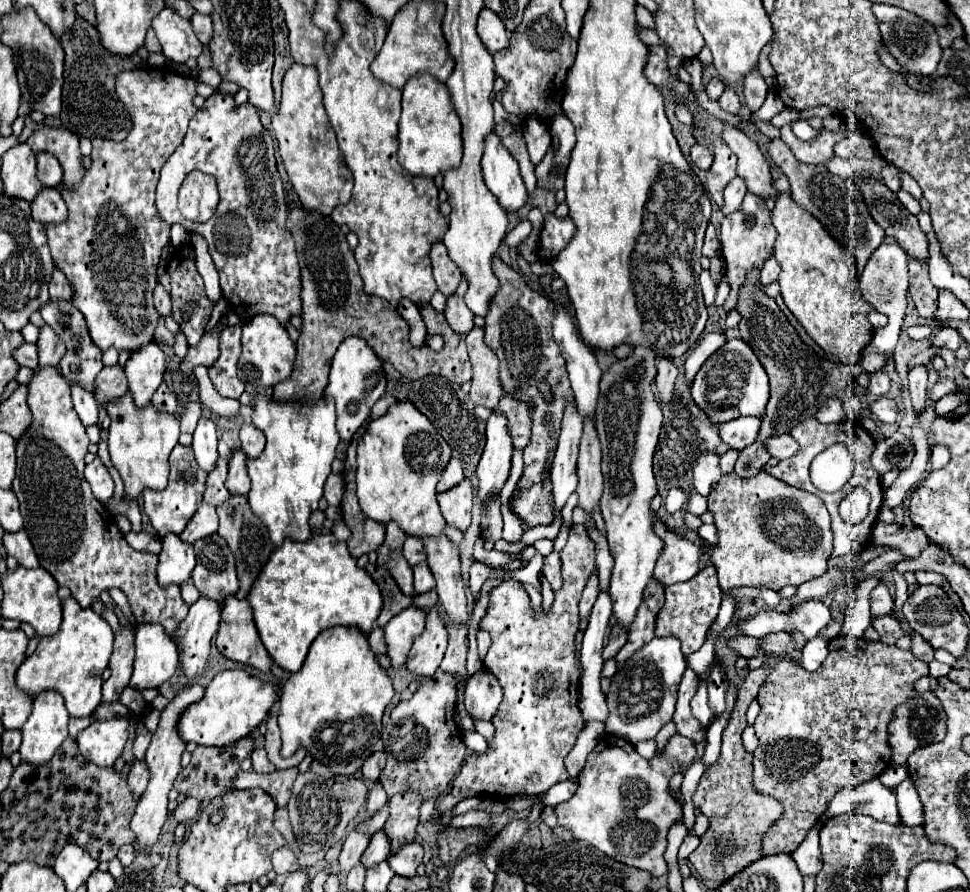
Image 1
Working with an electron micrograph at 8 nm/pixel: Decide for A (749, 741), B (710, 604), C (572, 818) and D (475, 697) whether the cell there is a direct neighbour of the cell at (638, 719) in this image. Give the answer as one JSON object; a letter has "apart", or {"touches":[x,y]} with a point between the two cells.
{"A":"apart","B":{"touches":[676,638]},"C":{"touches":[621,737]},"D":"apart"}

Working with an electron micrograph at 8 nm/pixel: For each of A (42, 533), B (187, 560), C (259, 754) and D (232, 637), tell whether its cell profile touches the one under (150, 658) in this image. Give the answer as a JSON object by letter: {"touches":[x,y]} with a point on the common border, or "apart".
{"A":{"touches":[158,624]},"B":"apart","C":"apart","D":"apart"}

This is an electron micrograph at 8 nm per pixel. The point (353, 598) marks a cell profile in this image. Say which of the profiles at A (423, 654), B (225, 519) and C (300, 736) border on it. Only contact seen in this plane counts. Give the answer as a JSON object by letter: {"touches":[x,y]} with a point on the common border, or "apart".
{"A":"apart","B":{"touches":[260,573]},"C":{"touches":[321,633]}}

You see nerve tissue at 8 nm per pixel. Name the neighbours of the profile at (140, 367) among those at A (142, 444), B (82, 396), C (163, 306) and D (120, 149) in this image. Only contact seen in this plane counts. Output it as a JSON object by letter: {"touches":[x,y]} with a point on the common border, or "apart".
{"A":{"touches":[134,402]},"B":"apart","C":"apart","D":{"touches":[143,348]}}

